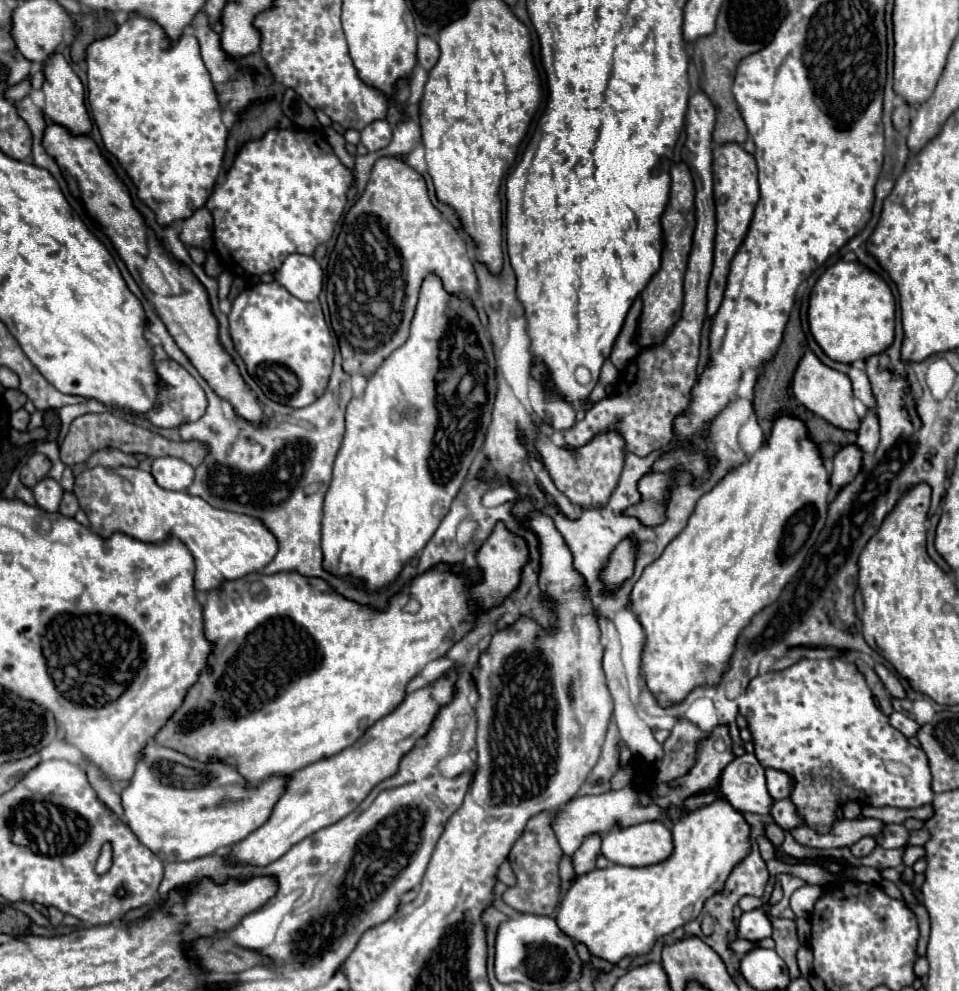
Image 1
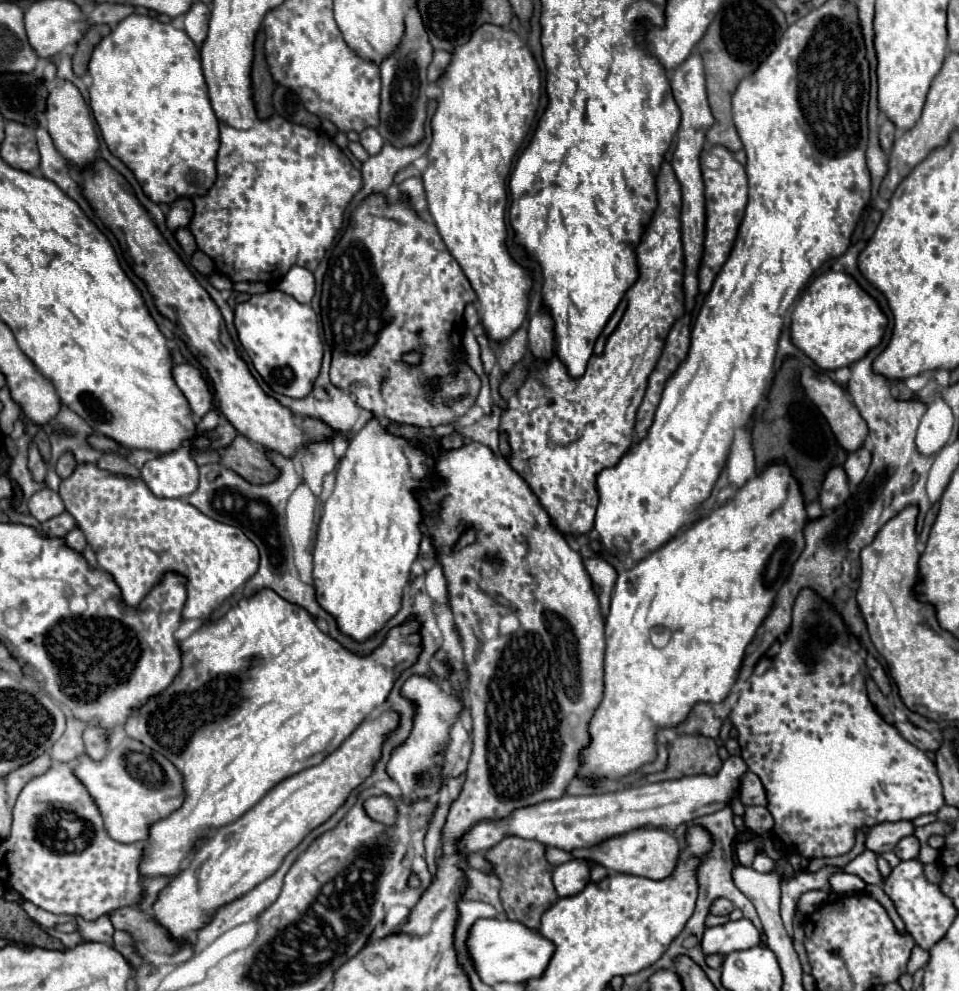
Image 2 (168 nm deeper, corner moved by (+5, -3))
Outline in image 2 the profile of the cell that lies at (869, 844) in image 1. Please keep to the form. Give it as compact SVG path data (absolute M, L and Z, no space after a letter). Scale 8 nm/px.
M865 849L861 855L857 855L853 861L849 861L845 865L847 873L853 873L857 877L861 877L865 883L873 883L879 885L883 883L883 877L877 871L877 855L871 853L869 849Z

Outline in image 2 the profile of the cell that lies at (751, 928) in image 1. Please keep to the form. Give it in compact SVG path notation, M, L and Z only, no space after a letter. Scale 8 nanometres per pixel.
M743 917L739 921L729 921L719 927L709 927L703 935L701 945L705 955L711 955L711 953L729 955L733 951L757 947L759 943L761 943L759 929L749 919Z

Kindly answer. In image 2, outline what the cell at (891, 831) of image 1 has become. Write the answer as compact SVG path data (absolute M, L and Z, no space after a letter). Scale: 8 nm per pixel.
M913 835L903 837L893 851L895 851L895 855L897 855L899 859L903 859L903 861L915 859L917 853L919 853L919 841L917 841L917 837L913 837Z

